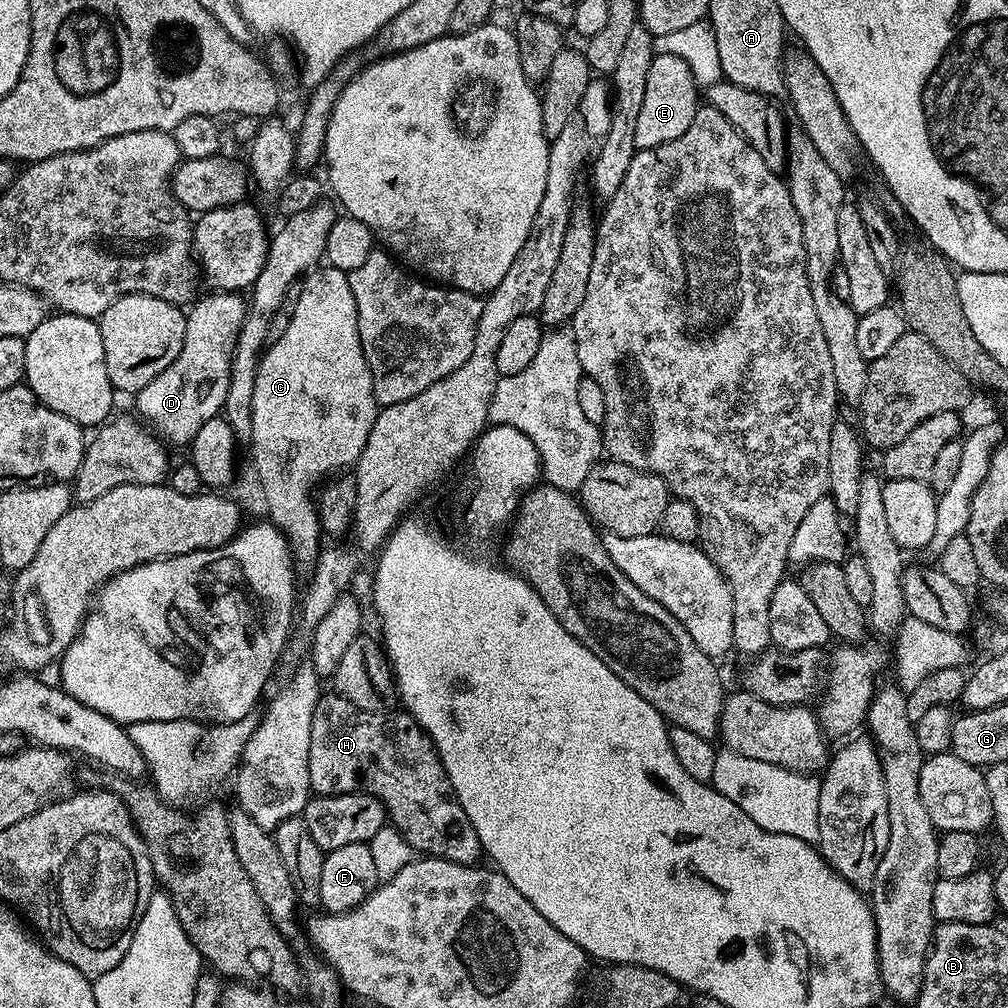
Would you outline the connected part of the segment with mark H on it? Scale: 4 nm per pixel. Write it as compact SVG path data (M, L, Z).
M321 695L316 701L316 709L312 715L308 751L309 789L321 796L341 796L347 792L366 790L368 795L380 797L387 819L391 821L396 831L400 832L401 838L417 853L428 858L452 860L455 864L475 865L479 861L476 859L482 856L480 840L460 805L446 791L442 769L439 763L434 762L433 753L426 747L421 733L404 732L402 721L375 716L372 713L375 711L355 708L345 696L331 695Z

